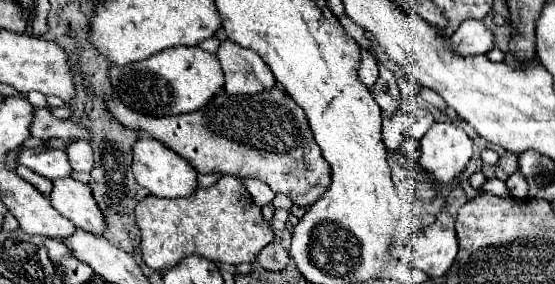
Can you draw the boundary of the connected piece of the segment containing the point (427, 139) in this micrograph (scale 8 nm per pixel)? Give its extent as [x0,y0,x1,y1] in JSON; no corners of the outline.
[422,123,472,187]

